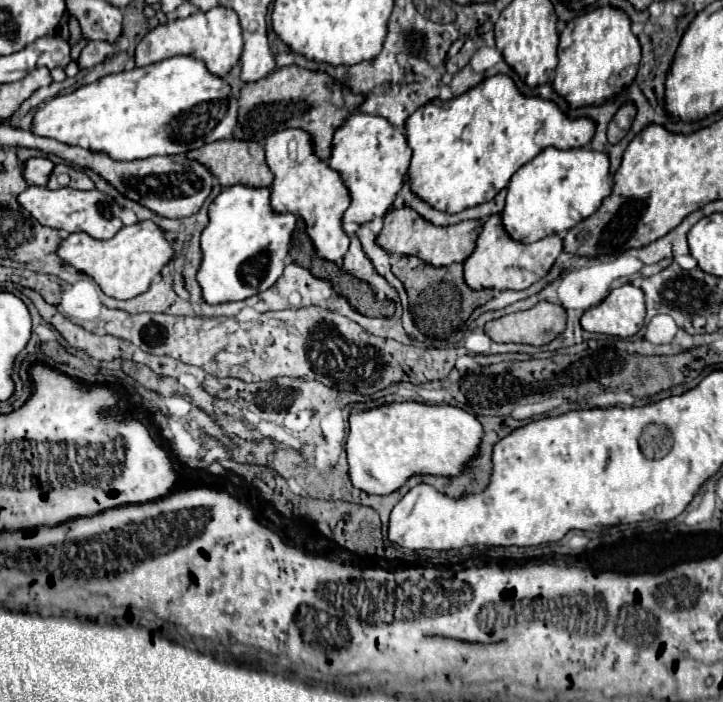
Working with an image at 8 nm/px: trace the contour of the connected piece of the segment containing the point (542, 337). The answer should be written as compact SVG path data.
M540 301L532 309L504 315L486 323L486 335L496 343L546 345L566 329L566 309L562 305Z

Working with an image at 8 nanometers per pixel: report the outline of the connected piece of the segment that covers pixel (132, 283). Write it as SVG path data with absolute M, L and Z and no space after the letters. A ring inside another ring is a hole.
M138 221L134 225L122 227L112 239L94 239L80 231L72 233L62 241L58 255L68 265L90 275L106 295L116 299L132 299L144 293L162 267L172 261L174 245L154 221Z

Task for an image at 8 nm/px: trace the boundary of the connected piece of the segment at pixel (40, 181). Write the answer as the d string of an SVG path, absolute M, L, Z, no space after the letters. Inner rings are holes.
M32 157L24 163L24 179L28 185L46 185L54 163L48 157Z

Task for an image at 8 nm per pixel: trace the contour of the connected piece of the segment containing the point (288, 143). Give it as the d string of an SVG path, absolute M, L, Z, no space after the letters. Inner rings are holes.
M298 129L278 131L266 139L266 163L274 173L274 211L290 211L300 215L306 221L306 231L314 241L318 255L328 261L342 263L350 247L350 237L342 229L342 215L346 207L350 207L350 191L346 191L346 183L342 183L342 175L338 175L338 171L334 171L328 161L314 155L314 147L310 147L310 135Z

